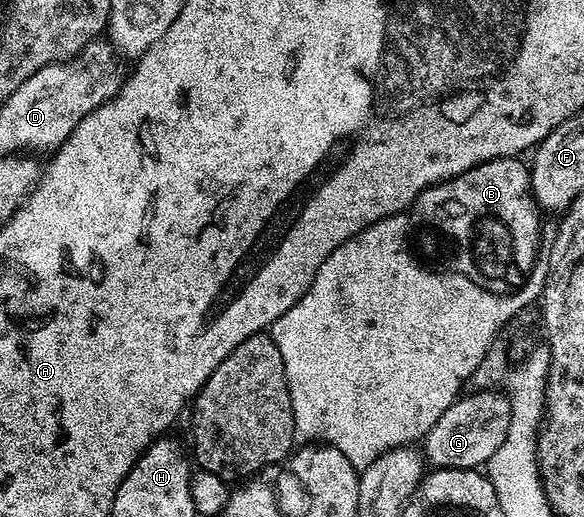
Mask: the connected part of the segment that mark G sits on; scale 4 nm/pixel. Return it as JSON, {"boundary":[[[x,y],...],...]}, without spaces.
{"boundary":[[[481,388],[476,391],[478,394],[466,393],[458,397],[457,401],[451,404],[451,408],[447,408],[447,412],[443,412],[439,420],[435,420],[435,424],[423,439],[423,453],[430,467],[442,470],[476,470],[488,464],[491,456],[499,452],[499,444],[507,440],[507,428],[511,424],[511,404],[504,393],[496,394],[493,390],[496,389]]]}

